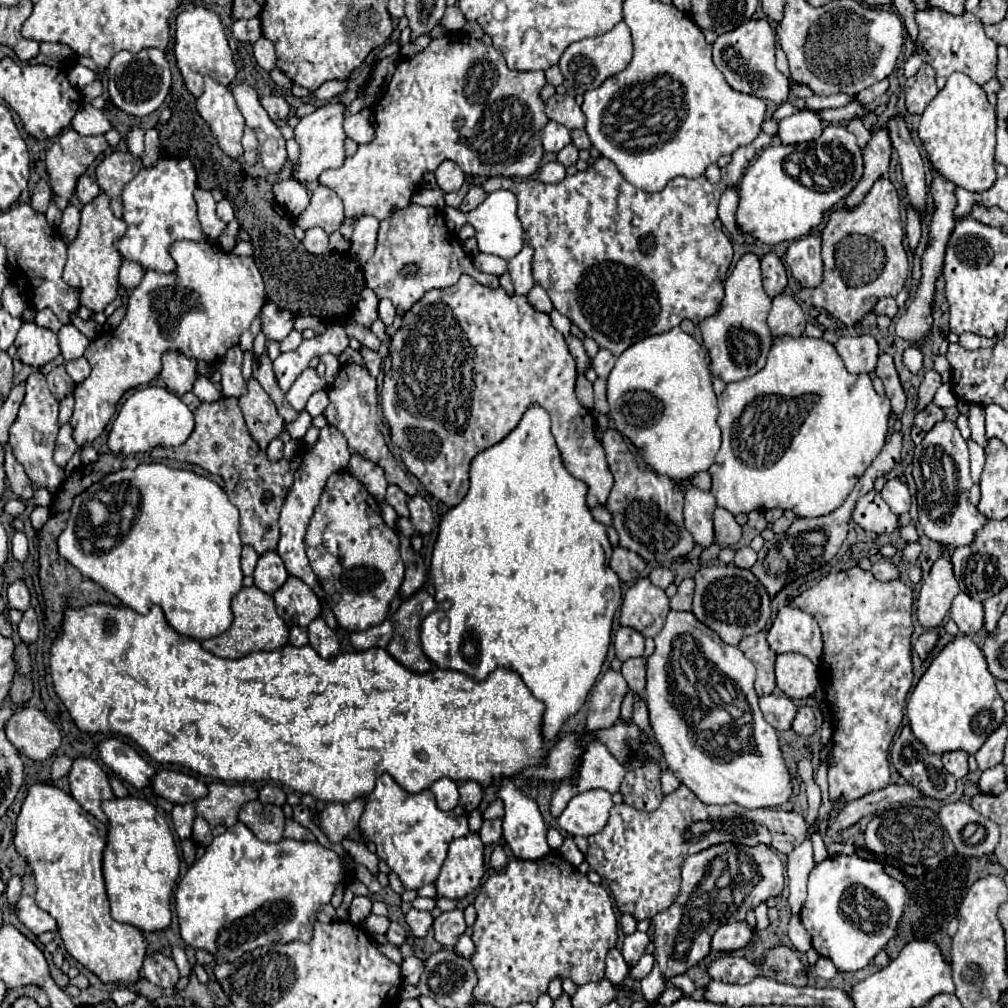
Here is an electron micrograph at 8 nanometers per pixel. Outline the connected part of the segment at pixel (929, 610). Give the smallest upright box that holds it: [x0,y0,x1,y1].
[917,550,959,628]

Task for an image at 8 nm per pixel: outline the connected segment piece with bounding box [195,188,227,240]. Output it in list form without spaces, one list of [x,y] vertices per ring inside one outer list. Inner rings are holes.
[[[197,188],[195,190],[195,200],[197,200],[197,206],[199,206],[199,220],[201,220],[201,226],[203,226],[203,232],[217,240],[223,230],[227,228],[225,222],[221,222],[221,218],[217,218],[215,214],[215,200],[211,196],[209,190],[203,190],[203,188]]]

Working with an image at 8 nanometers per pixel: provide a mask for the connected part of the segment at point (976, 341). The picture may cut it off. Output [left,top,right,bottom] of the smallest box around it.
[959,332,997,350]

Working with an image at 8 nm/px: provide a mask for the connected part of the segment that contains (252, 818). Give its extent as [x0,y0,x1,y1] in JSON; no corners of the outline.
[239,800,285,842]

